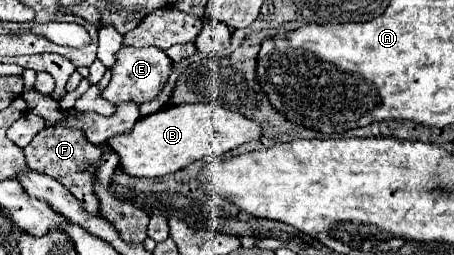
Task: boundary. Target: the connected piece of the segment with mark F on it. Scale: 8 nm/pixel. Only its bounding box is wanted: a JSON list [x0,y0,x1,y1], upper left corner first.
[24,127,102,215]

